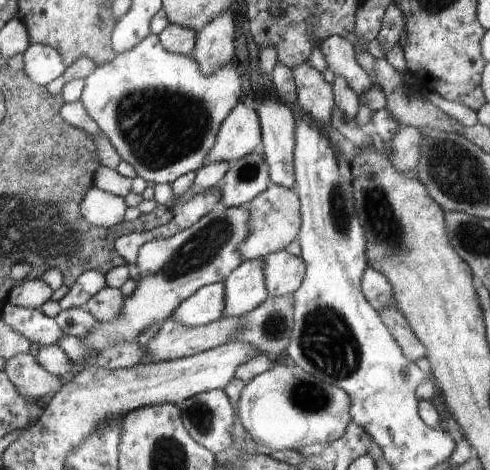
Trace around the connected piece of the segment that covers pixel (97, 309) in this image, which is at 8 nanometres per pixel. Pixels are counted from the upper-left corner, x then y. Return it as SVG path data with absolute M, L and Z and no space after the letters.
M105 286L81 307L93 315L96 321L111 323L119 321L123 315L124 298L120 290Z

